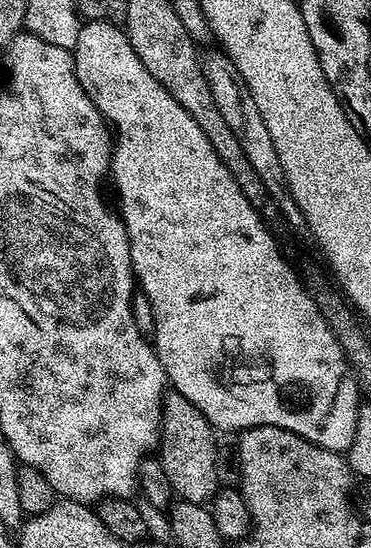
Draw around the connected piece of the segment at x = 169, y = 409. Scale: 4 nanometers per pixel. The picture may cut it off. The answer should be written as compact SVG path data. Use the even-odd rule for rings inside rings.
M167 392L162 403L162 436L160 460L168 474L168 483L183 501L206 505L214 500L220 488L218 482L218 445L214 442L216 430L196 406L184 395Z

